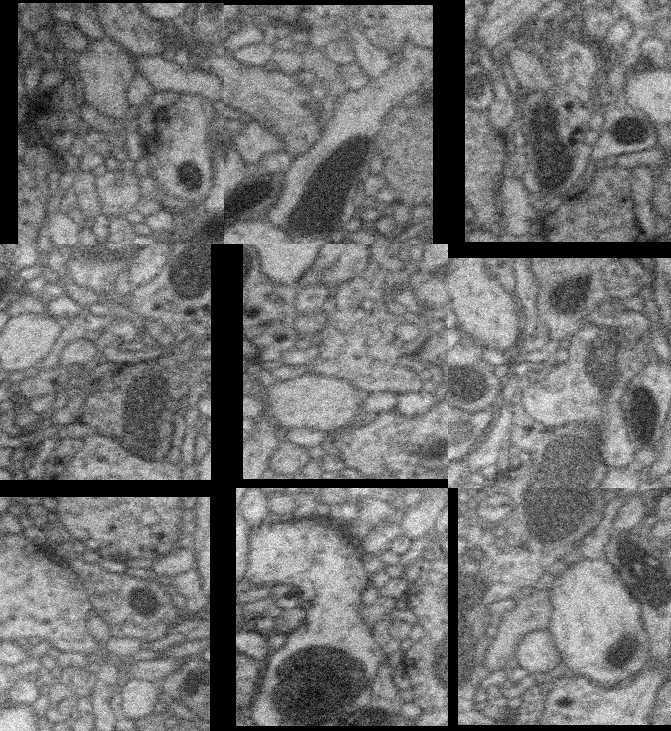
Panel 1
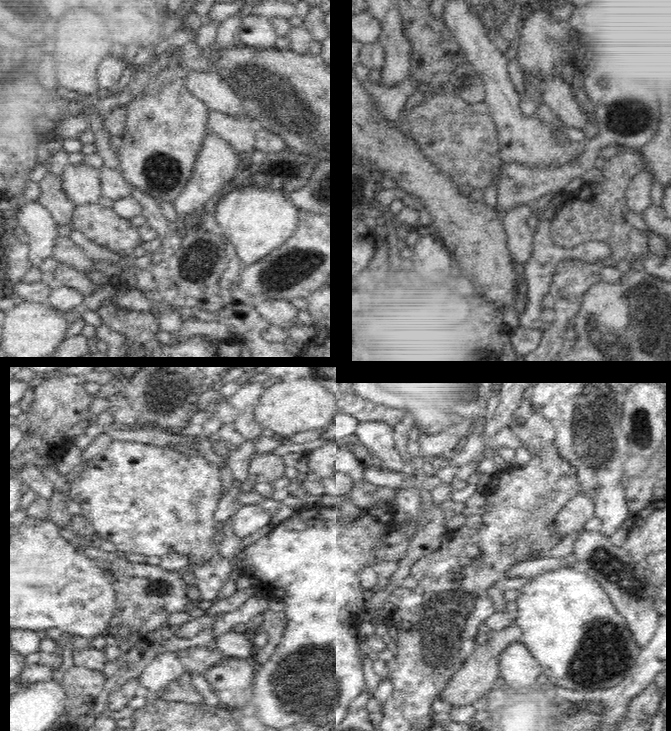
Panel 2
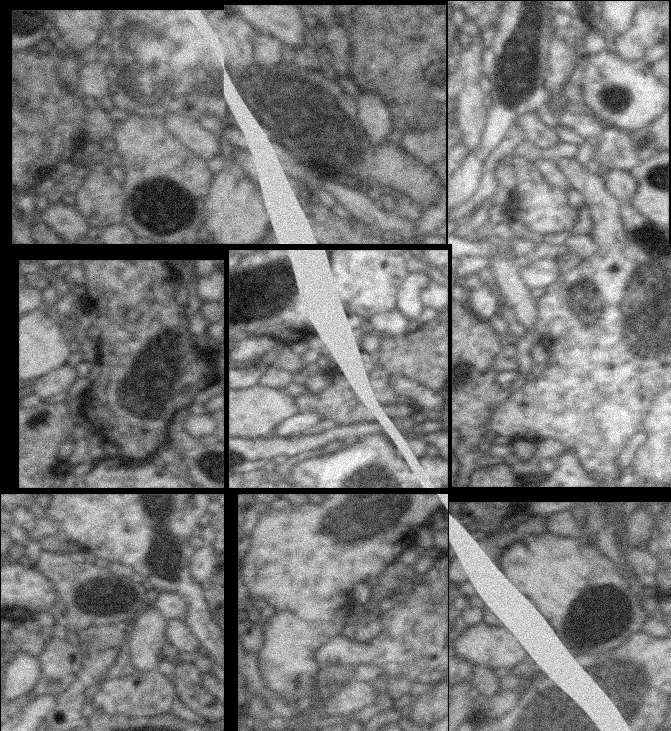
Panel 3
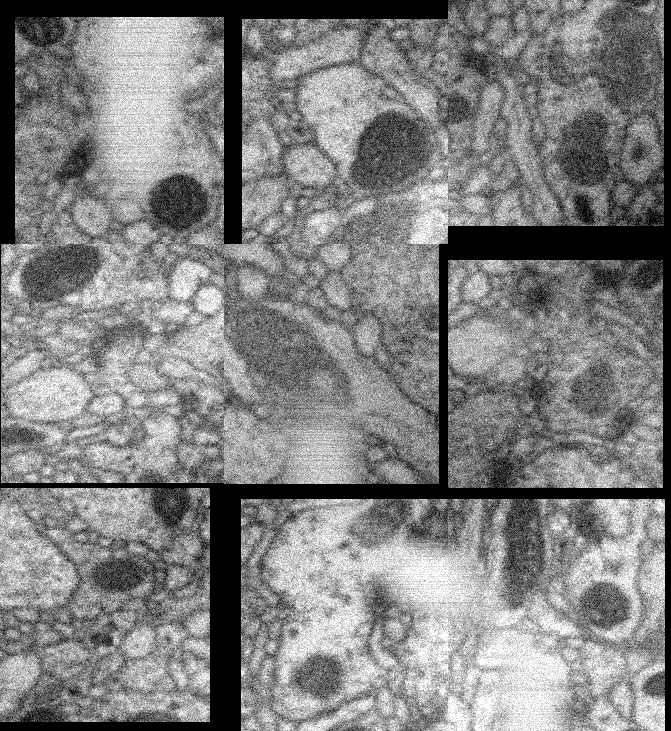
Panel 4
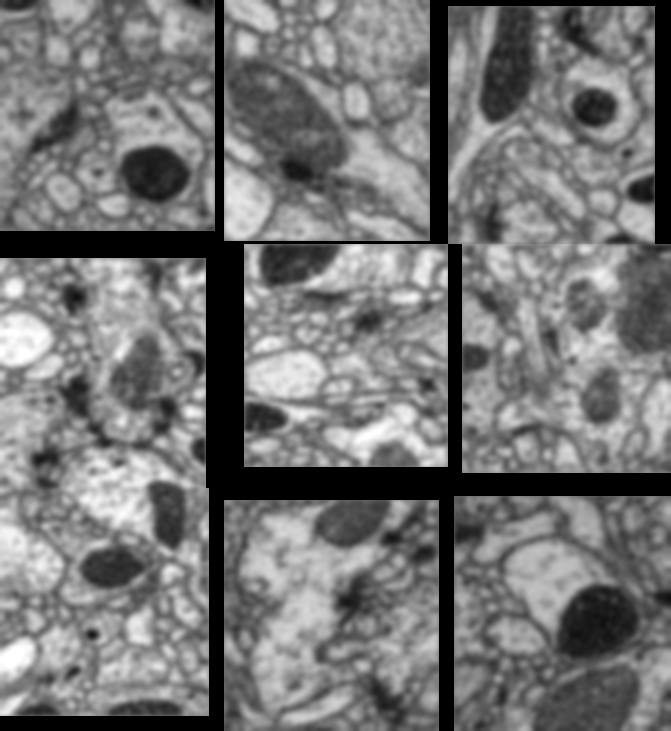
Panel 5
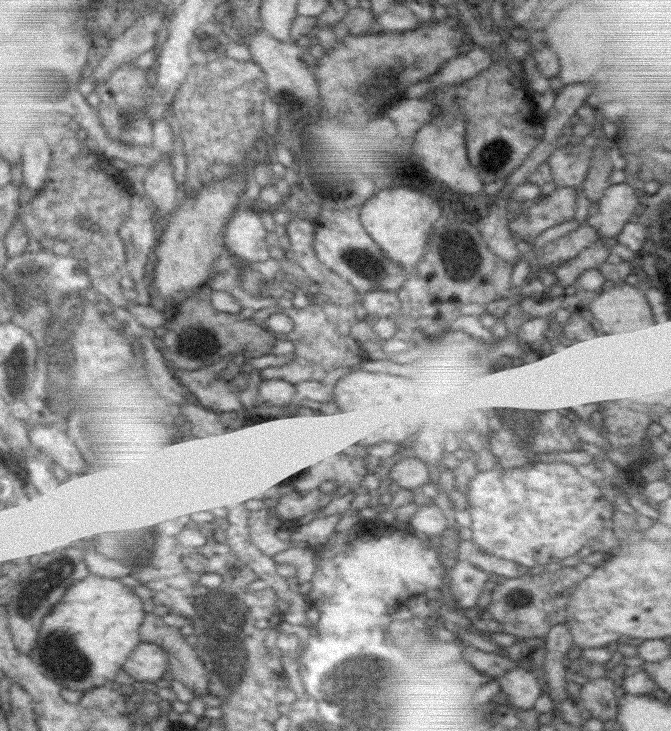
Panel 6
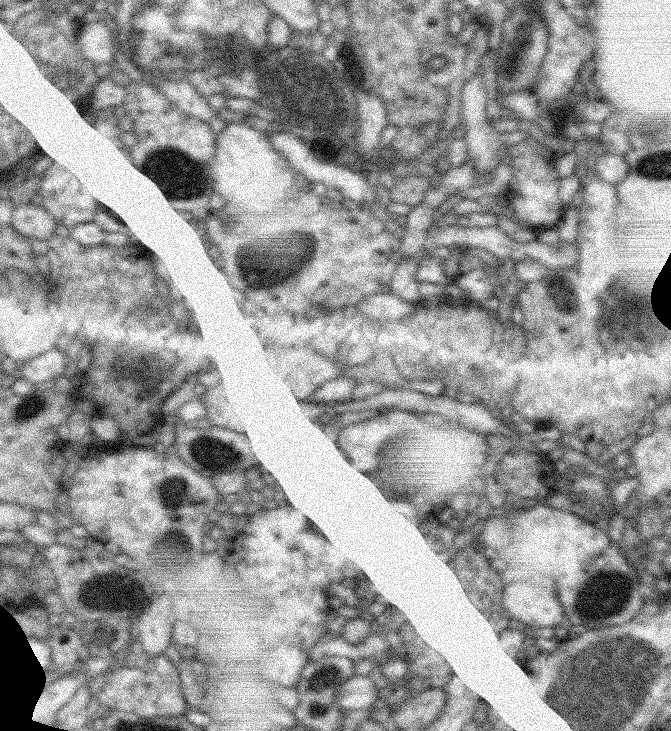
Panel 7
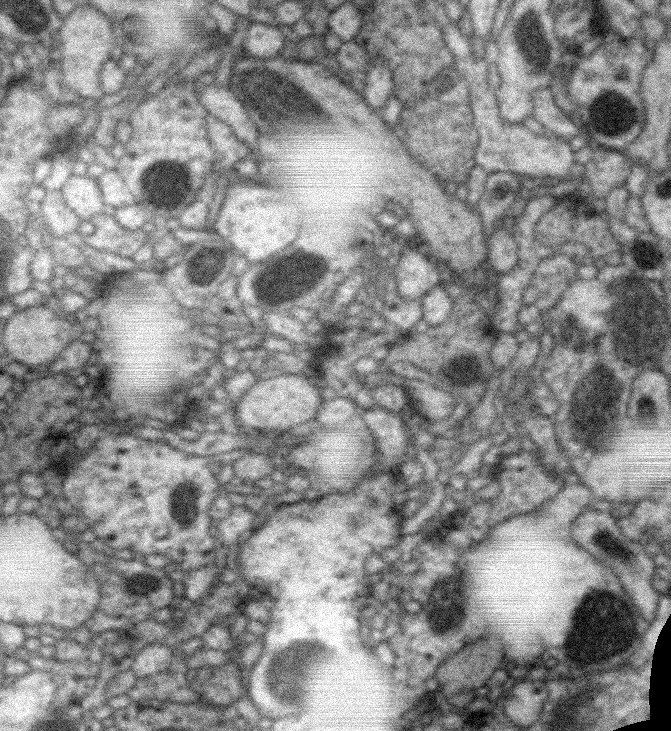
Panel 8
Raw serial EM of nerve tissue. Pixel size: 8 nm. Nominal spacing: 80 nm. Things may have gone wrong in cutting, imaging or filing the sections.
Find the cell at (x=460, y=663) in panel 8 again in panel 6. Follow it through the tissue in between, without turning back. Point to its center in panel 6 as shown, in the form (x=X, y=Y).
(x=182, y=661)

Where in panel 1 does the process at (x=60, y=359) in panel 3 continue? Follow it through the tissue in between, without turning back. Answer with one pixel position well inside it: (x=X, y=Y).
(x=27, y=340)

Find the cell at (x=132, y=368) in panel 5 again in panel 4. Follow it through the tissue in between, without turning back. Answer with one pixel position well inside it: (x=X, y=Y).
(x=591, y=379)

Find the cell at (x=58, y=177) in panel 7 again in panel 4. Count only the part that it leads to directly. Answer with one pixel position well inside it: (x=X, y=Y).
(x=122, y=199)

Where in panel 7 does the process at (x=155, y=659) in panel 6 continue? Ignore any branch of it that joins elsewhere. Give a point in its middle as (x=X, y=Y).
(x=533, y=607)

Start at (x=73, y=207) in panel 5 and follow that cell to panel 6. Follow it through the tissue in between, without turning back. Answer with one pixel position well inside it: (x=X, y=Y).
(x=568, y=164)

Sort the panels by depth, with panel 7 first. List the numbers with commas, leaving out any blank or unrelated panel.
7, 3, 5, 4, 8, 2, 6, 1

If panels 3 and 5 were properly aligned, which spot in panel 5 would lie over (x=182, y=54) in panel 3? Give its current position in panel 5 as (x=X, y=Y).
(x=167, y=28)

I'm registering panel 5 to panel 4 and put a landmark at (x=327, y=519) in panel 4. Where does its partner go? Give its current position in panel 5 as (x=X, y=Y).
(x=301, y=520)

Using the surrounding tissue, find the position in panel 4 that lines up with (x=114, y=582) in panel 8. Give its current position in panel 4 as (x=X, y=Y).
(x=100, y=572)

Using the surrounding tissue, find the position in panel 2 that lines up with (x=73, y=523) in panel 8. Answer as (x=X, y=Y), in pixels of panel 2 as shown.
(x=83, y=524)

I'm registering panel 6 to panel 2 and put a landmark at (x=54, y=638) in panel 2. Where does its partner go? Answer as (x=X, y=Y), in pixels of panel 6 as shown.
(x=628, y=645)

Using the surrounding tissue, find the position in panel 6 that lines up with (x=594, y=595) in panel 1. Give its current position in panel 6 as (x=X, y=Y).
(x=89, y=613)

